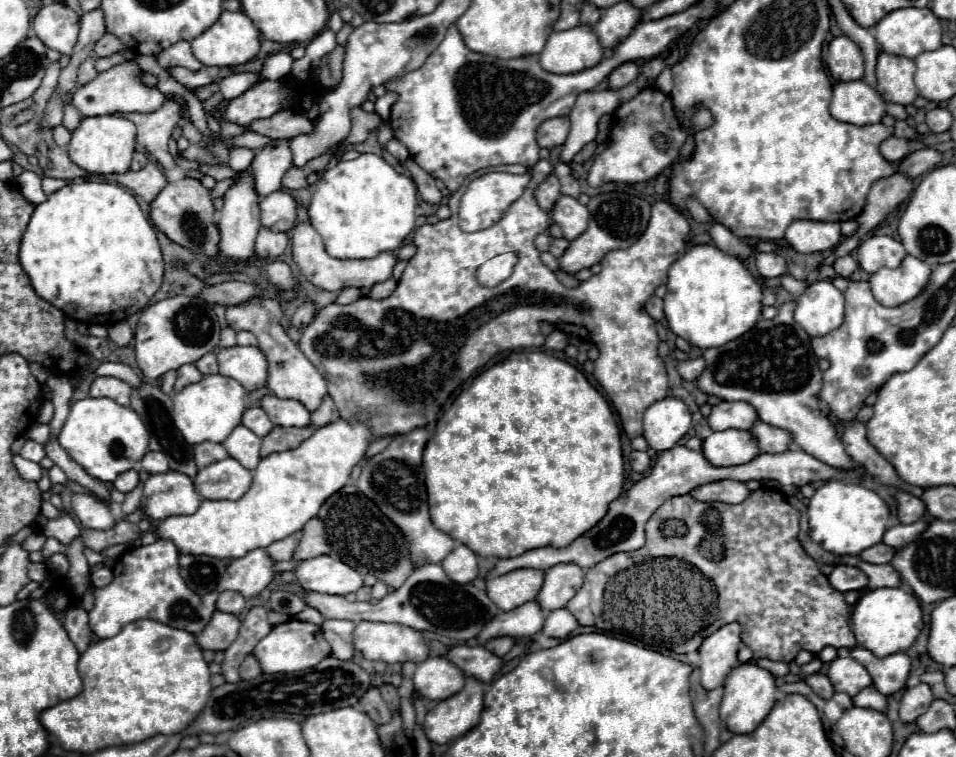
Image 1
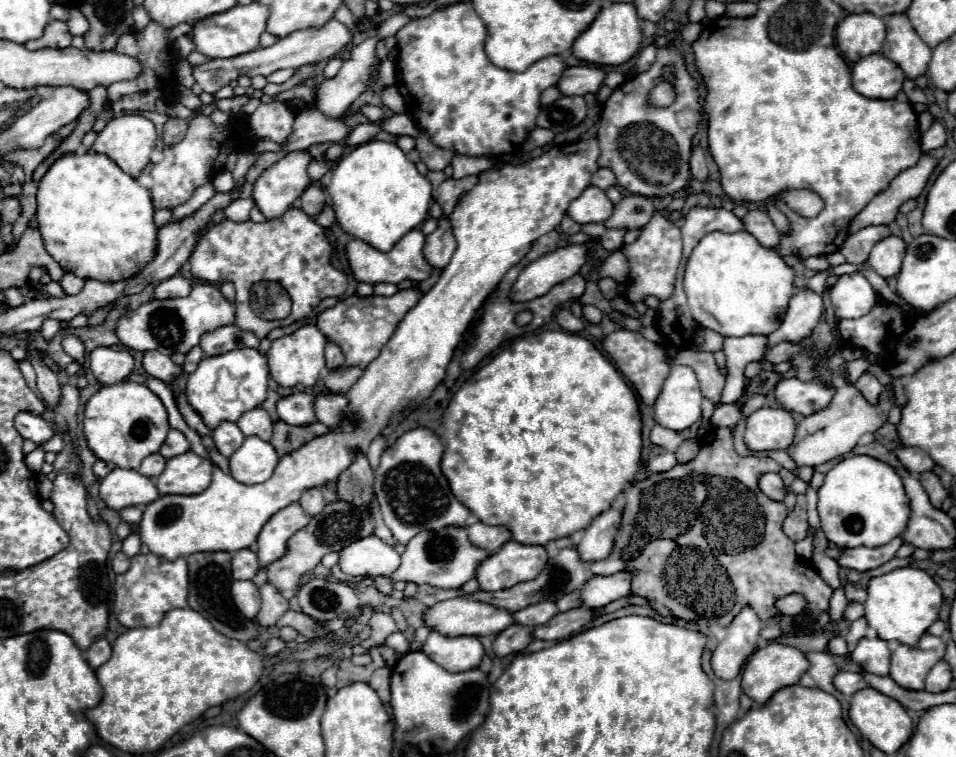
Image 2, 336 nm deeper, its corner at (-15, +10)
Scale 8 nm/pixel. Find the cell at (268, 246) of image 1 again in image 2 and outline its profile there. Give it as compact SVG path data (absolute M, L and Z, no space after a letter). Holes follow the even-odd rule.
M296 150L286 154L282 160L278 160L274 166L270 166L268 170L264 170L264 174L256 180L254 184L254 202L260 208L260 212L272 220L272 218L280 218L292 204L294 200L300 198L300 194L314 184L314 180L308 176L308 166L314 160L314 156L308 150Z

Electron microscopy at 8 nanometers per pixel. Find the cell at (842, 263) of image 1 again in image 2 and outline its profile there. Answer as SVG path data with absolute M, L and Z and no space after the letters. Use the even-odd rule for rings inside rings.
M868 226L868 228L862 228L860 232L856 234L850 234L840 252L846 256L846 260L850 264L860 264L860 262L866 262L868 256L870 256L870 250L874 248L876 242L880 242L882 238L886 238L890 234L888 226Z

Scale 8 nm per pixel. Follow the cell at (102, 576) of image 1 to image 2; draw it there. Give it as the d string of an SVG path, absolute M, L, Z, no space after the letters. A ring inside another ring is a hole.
M118 552L118 554L114 556L114 560L112 560L112 570L114 570L116 574L124 574L128 568L130 568L130 558L126 558L124 552Z

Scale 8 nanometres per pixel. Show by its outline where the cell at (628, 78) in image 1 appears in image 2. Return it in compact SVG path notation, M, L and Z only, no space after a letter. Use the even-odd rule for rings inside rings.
M572 66L564 70L558 82L558 88L564 96L596 94L604 84L604 78L606 78L606 72L596 66Z

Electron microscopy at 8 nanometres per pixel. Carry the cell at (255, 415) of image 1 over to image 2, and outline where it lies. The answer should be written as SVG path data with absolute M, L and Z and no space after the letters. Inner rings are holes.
M292 394L286 398L280 398L276 404L276 414L280 420L292 426L304 426L310 422L316 422L314 416L314 396L310 394Z

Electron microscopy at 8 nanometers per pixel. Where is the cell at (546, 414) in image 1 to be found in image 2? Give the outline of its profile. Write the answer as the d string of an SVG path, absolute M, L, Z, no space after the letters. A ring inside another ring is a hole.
M542 330L538 334L522 336L512 342L510 348L502 350L496 358L484 364L478 372L472 374L470 380L462 384L462 388L452 396L450 406L444 416L444 438L446 450L442 456L442 472L448 478L452 494L484 524L506 526L512 532L512 540L520 544L546 544L556 538L570 536L572 532L588 528L588 524L600 514L606 512L616 496L622 492L624 484L632 482L638 466L640 466L640 452L642 452L642 438L640 438L640 412L638 400L616 368L594 348L594 344L578 334L570 334L564 330L552 332Z

